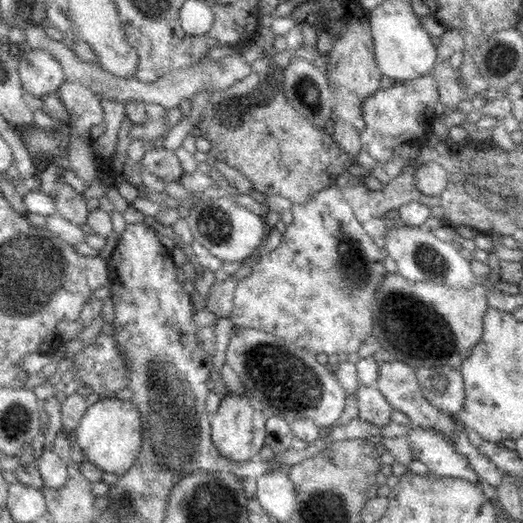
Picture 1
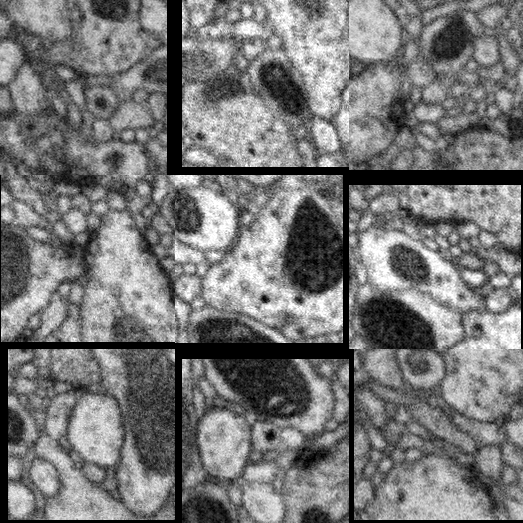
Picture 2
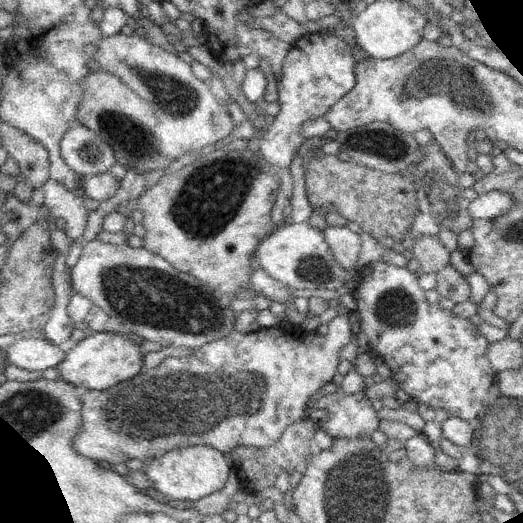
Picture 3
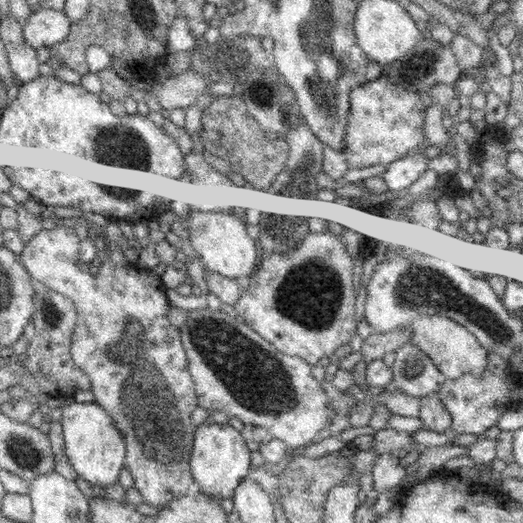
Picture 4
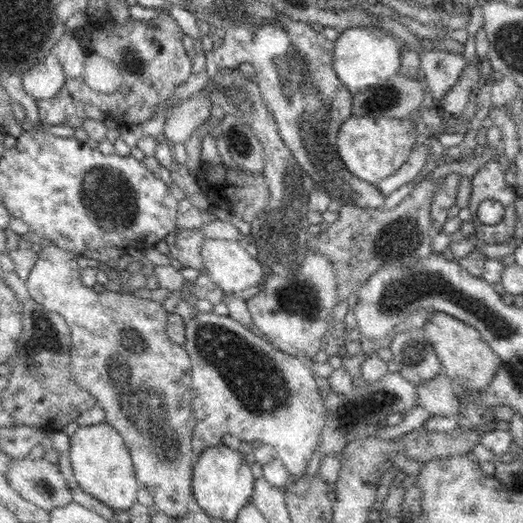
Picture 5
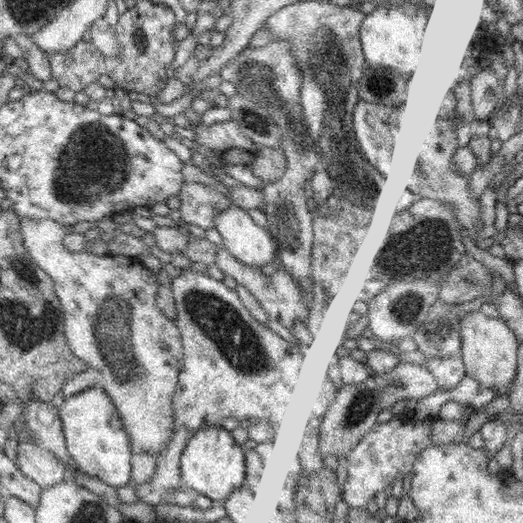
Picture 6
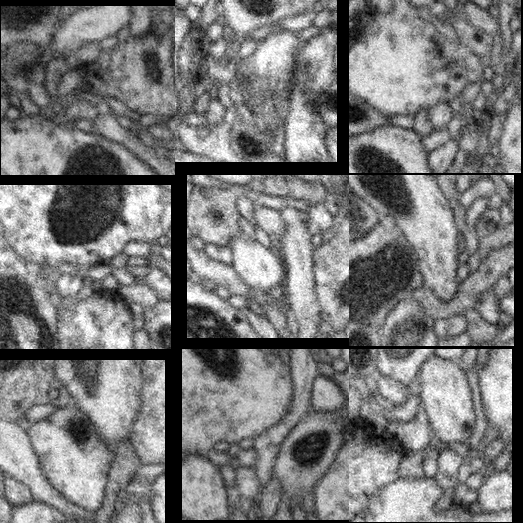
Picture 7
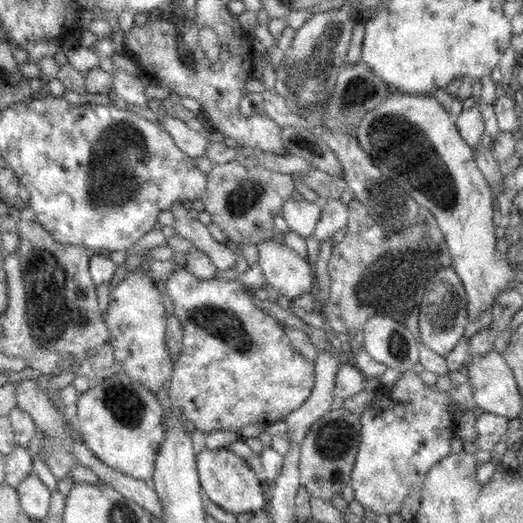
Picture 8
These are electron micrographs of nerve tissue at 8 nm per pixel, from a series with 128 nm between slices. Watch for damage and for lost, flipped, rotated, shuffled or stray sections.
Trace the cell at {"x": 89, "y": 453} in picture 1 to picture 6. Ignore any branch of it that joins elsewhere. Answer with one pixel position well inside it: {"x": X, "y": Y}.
{"x": 94, "y": 434}

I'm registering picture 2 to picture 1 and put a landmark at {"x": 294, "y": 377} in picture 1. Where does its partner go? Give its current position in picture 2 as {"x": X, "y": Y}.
{"x": 276, "y": 377}

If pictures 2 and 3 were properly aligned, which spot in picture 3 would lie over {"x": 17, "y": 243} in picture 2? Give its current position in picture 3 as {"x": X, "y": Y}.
{"x": 367, "y": 450}

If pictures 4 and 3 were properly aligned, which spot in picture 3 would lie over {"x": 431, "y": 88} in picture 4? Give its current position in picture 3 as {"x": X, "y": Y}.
{"x": 316, "y": 12}

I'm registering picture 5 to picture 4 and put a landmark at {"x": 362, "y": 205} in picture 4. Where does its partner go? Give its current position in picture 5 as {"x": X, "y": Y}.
{"x": 346, "y": 224}

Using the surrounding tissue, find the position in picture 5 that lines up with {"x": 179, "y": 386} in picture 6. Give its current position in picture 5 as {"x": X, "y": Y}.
{"x": 188, "y": 413}

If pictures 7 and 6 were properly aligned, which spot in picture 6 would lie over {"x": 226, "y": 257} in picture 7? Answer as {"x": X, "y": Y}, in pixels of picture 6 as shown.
{"x": 233, "y": 242}

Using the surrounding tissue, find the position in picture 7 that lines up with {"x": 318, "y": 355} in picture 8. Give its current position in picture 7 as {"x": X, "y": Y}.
{"x": 294, "y": 368}

